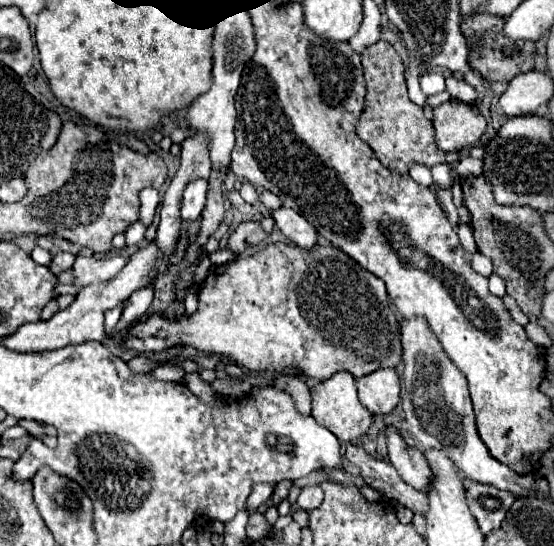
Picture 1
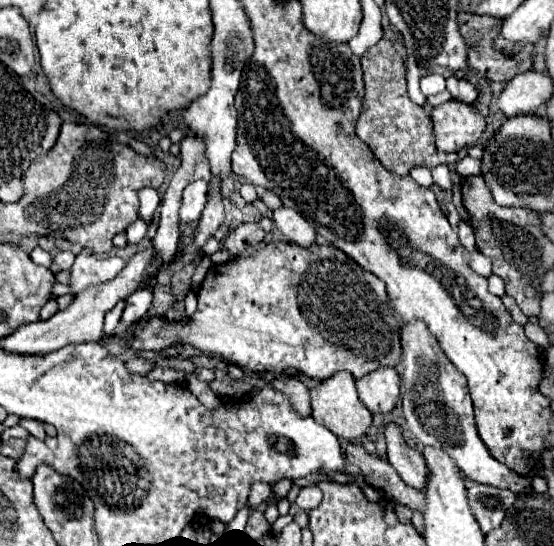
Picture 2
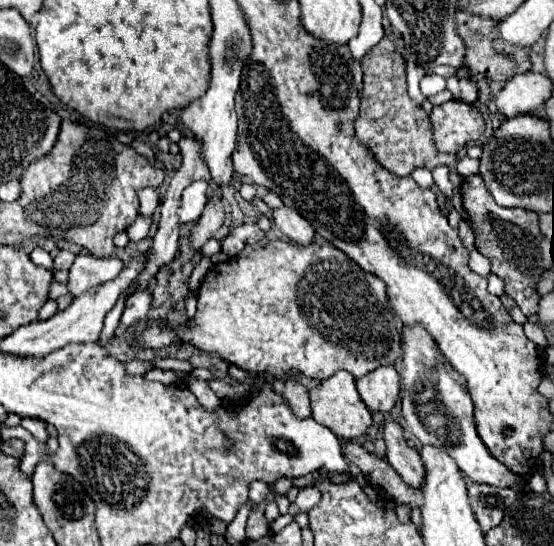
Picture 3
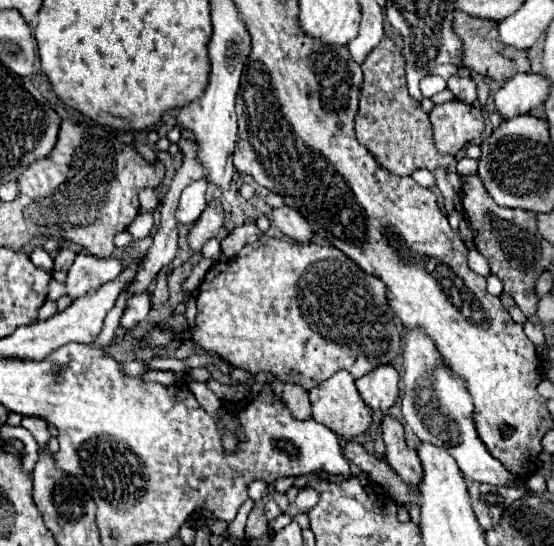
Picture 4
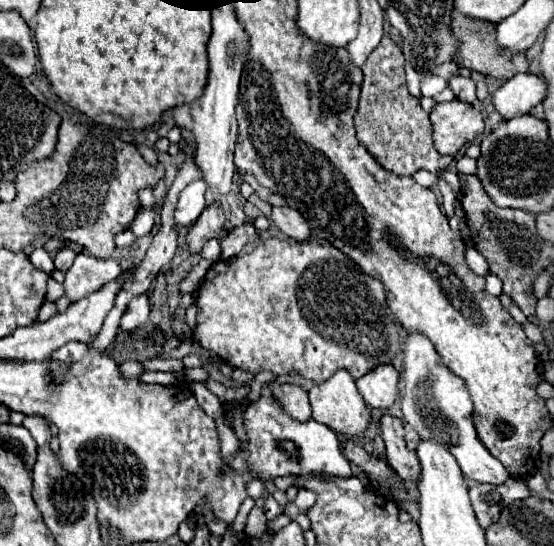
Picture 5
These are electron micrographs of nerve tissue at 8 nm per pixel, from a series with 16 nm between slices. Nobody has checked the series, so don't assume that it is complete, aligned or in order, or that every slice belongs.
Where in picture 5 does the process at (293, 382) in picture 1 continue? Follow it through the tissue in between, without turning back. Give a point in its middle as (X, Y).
(292, 398)

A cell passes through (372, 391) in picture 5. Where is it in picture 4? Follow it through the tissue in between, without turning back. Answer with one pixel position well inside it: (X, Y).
(379, 388)

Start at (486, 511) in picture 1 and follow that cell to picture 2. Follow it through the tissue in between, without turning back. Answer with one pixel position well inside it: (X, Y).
(488, 504)

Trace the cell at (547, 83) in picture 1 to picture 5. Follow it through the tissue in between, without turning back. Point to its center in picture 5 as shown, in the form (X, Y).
(523, 93)

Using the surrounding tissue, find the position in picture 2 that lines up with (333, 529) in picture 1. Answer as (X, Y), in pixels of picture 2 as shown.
(333, 529)

